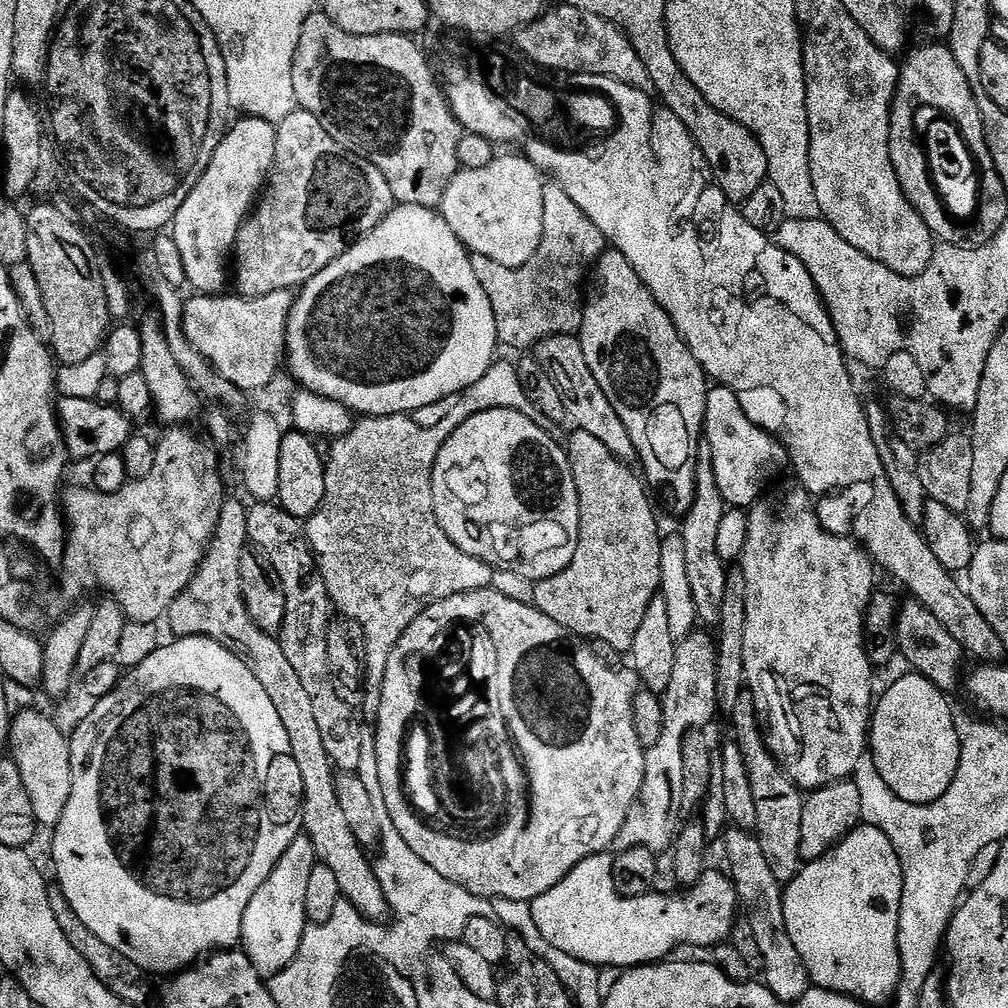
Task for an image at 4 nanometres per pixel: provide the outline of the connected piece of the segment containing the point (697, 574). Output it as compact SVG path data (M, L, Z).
M704 454L696 462L696 497L688 512L683 513L684 529L679 529L679 536L685 543L686 573L693 590L694 606L697 617L712 626L719 625L722 598L726 598L726 578L728 568L718 556L718 526L726 511L722 494L718 490L718 482L714 478L714 462L712 457Z

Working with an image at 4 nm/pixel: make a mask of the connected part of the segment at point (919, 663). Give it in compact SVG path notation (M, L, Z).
M909 599L908 604L901 603L898 608L898 623L894 629L899 655L905 656L912 663L911 667L930 682L940 687L941 692L952 694L956 687L961 687L962 672L960 676L960 659L965 659L966 653L960 643L926 610L926 606L917 600Z

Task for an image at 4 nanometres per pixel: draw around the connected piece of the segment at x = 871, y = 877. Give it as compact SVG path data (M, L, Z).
M857 826L824 856L816 860L807 861L796 875L783 889L784 894L784 921L788 927L790 938L794 942L794 950L802 958L808 971L808 979L817 988L828 988L831 992L840 992L844 996L853 996L856 1000L863 1000L865 1005L884 1004L895 997L900 986L900 951L898 950L898 918L900 917L900 903L902 902L902 866L896 853L896 847L886 838L882 830L871 826Z

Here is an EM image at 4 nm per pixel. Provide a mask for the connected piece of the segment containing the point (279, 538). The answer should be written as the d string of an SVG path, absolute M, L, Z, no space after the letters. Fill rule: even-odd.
M256 502L248 508L248 538L255 547L263 550L266 558L270 558L270 566L274 566L274 570L278 570L280 575L282 590L286 594L286 618L280 627L278 639L282 654L286 654L290 666L294 666L298 678L305 681L306 690L316 704L316 717L322 730L322 738L328 742L332 740L332 735L354 735L357 709L346 706L346 702L339 700L331 679L324 678L330 670L326 630L334 605L328 596L320 567L312 555L312 548L308 545L305 525L294 519L285 508L281 508L279 503Z

